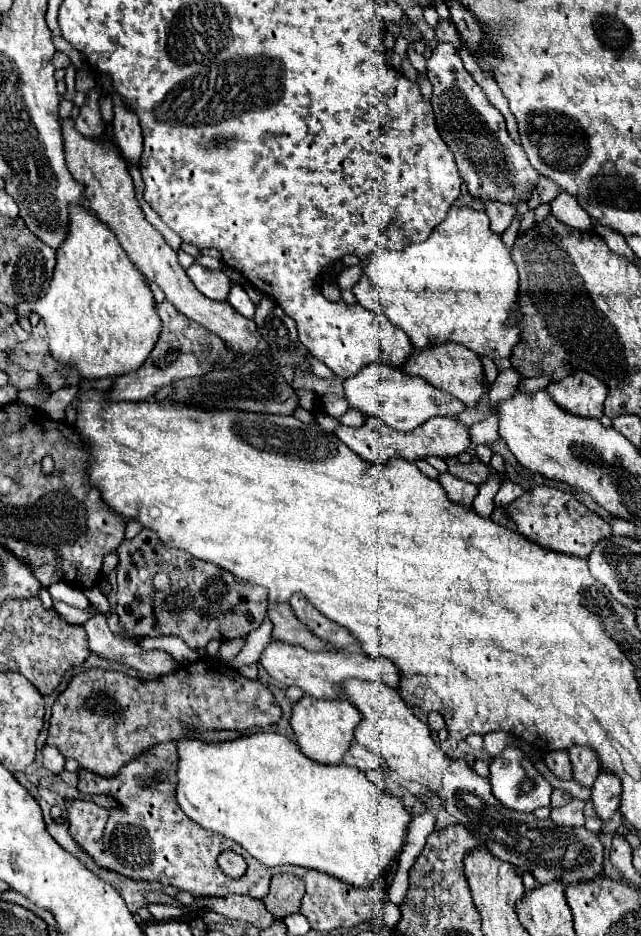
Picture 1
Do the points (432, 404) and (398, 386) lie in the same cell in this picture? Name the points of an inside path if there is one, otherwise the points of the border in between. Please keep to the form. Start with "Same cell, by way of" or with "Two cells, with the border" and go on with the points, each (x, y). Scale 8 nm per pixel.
Same cell, by way of (416, 393)

